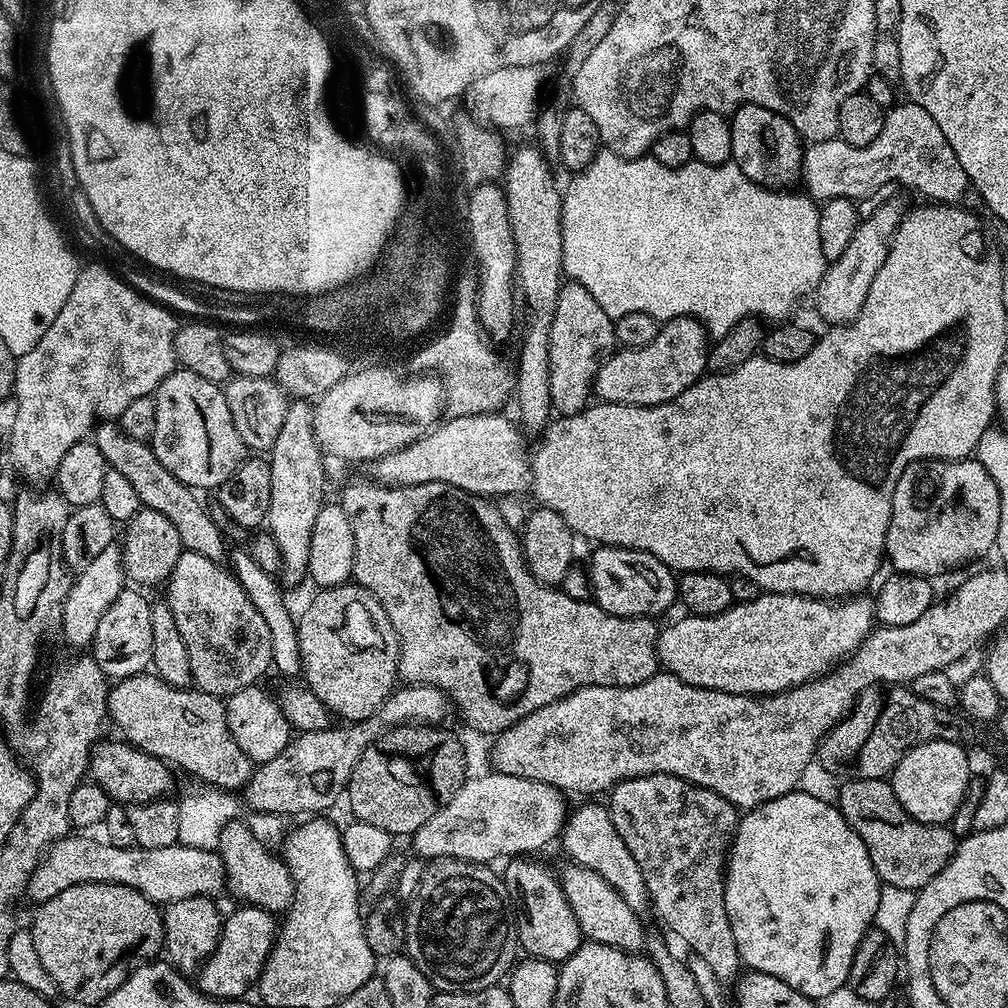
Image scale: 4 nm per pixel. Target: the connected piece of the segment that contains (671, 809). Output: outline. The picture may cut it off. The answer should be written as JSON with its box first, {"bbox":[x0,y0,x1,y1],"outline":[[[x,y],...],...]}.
{"bbox":[606,772,742,986],"outline":[[[655,772],[612,785],[606,796],[606,807],[614,822],[614,830],[618,830],[618,838],[626,842],[626,850],[630,850],[634,862],[638,862],[638,870],[642,870],[651,911],[656,911],[657,918],[685,944],[688,952],[703,957],[724,986],[731,985],[742,972],[738,942],[734,942],[734,930],[730,930],[724,901],[726,861],[738,823],[736,805],[714,794],[714,790]]]}

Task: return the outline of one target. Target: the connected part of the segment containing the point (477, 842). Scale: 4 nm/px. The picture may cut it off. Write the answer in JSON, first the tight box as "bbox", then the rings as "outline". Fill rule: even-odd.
{"bbox":[410,770,566,864],"outline":[[[488,770],[485,776],[469,775],[464,783],[456,789],[454,798],[450,798],[450,802],[446,802],[434,814],[434,818],[430,818],[430,822],[426,822],[426,826],[422,826],[419,830],[412,833],[410,843],[412,848],[420,856],[425,856],[425,861],[431,862],[433,860],[441,860],[442,858],[458,858],[459,860],[469,860],[471,864],[488,864],[496,860],[499,856],[503,858],[520,858],[525,854],[536,854],[539,848],[544,848],[552,839],[559,837],[564,831],[564,822],[566,819],[566,807],[564,808],[564,800],[566,800],[565,793],[560,789],[550,786],[546,782],[538,782],[530,778],[518,778],[514,774],[502,774],[495,770]]]}

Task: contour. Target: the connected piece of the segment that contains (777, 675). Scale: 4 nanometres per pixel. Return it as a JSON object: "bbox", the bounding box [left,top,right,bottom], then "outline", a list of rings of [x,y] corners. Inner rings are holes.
{"bbox":[656,592,877,696],"outline":[[[764,592],[750,602],[733,603],[717,616],[684,614],[681,620],[660,628],[656,658],[663,671],[690,686],[743,696],[773,696],[775,692],[785,692],[809,680],[827,676],[855,652],[877,623],[875,603],[866,597],[857,594],[833,602],[815,596],[792,596],[788,592]]]}

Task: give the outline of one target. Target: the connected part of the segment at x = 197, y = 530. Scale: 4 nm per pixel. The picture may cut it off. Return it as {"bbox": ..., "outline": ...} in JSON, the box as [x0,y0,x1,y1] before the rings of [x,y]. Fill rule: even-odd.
{"bbox":[94,422,230,562],"outline":[[[116,422],[97,423],[94,429],[94,442],[98,450],[102,450],[102,458],[109,468],[118,470],[118,474],[124,475],[134,486],[141,505],[166,514],[166,518],[174,522],[178,538],[184,543],[187,551],[202,554],[202,558],[210,558],[217,562],[223,561],[229,555],[230,548],[226,543],[226,537],[221,525],[214,522],[209,505],[204,505],[196,497],[199,495],[193,489],[178,482],[178,478],[174,478],[174,474],[170,474],[170,470],[166,470],[166,466],[158,462],[151,443],[130,438],[130,434],[123,432]]]}

